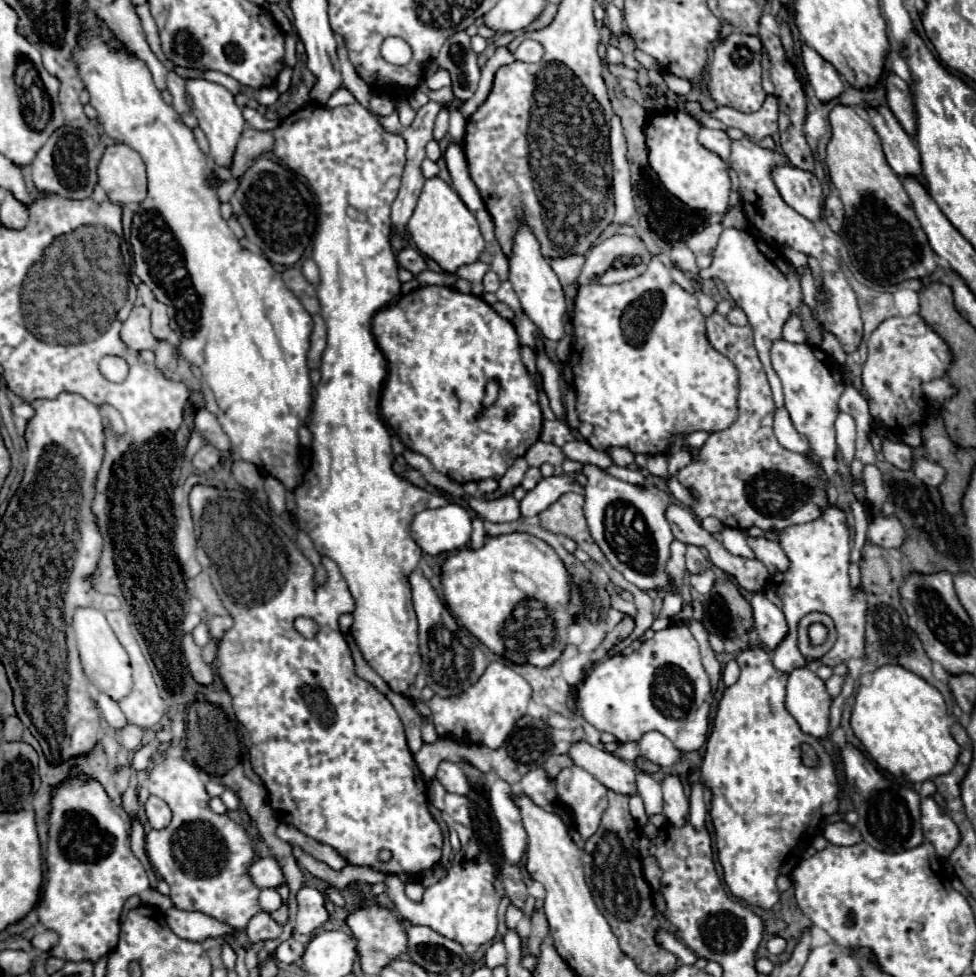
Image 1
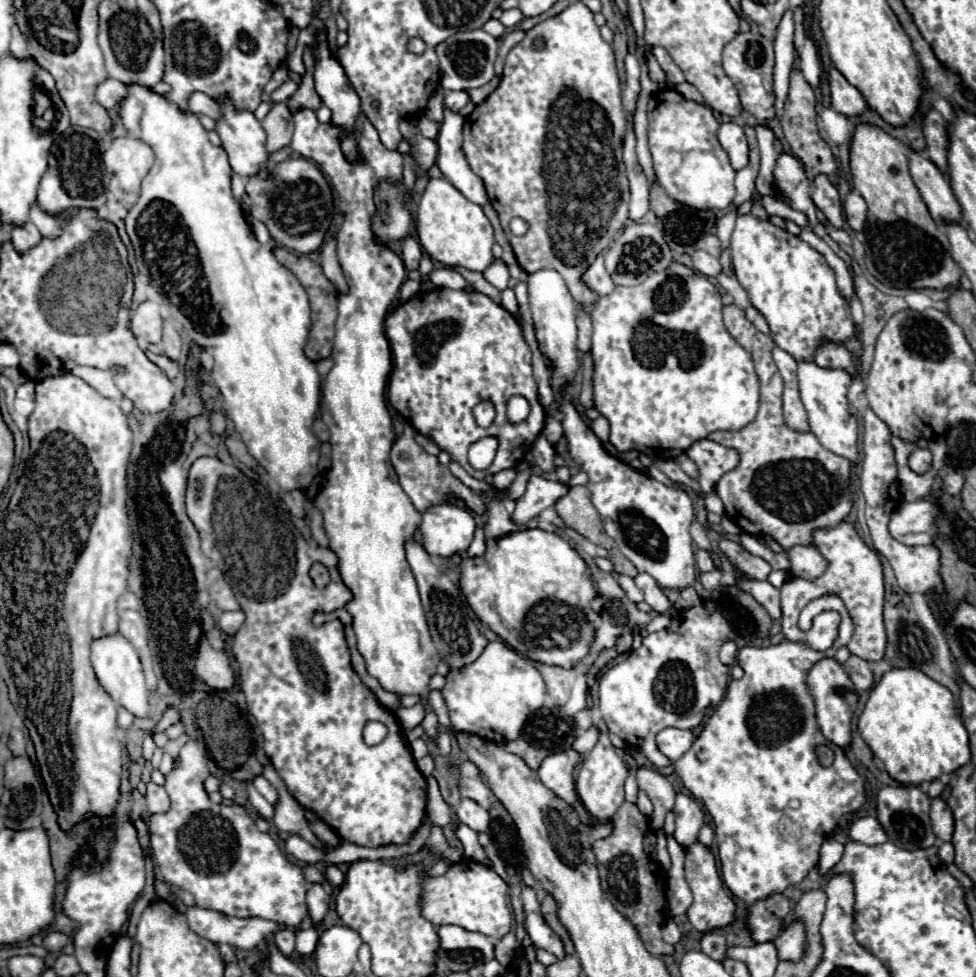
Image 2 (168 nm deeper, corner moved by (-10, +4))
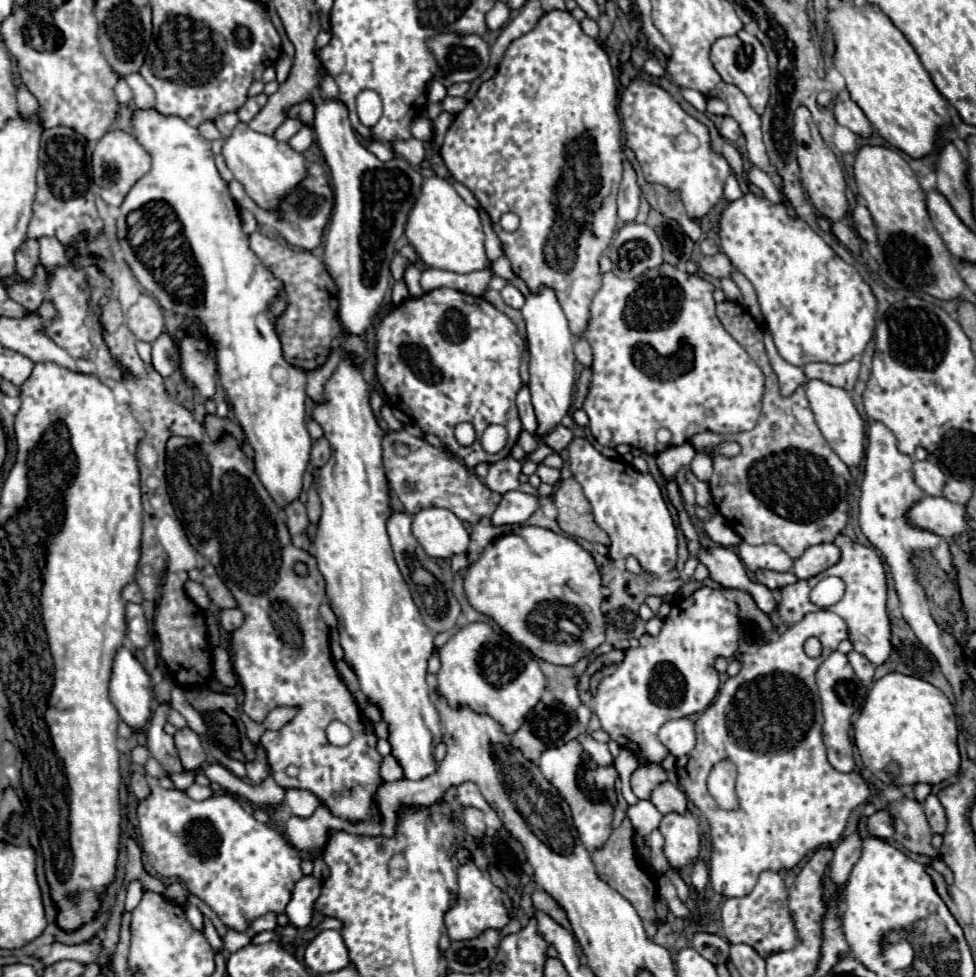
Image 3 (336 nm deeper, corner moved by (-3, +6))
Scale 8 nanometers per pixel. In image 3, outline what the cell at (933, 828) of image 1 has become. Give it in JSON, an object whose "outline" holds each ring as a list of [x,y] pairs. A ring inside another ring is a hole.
{"outline":[[[928,795],[926,797],[924,813],[928,817],[928,823],[930,823],[932,831],[934,833],[944,833],[944,829],[946,829],[946,813],[944,813],[944,807],[940,805],[936,795]]]}

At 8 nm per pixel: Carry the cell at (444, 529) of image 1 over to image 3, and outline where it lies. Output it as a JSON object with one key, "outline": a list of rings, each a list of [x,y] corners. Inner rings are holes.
{"outline":[[[422,509],[412,517],[412,533],[424,551],[436,559],[466,553],[470,537],[464,523],[448,509]]]}

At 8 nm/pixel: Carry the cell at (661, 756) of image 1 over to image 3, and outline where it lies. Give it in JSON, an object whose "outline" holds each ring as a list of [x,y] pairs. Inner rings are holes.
{"outline":[[[674,719],[660,727],[658,733],[660,741],[670,749],[674,757],[688,755],[696,745],[696,733],[694,733],[694,721],[690,719]]]}

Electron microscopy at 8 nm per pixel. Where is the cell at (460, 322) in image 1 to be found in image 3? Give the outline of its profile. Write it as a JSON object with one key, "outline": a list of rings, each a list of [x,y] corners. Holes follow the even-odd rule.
{"outline":[[[442,287],[428,291],[418,299],[406,299],[400,307],[382,319],[376,329],[376,337],[376,375],[390,399],[390,405],[402,409],[422,431],[436,435],[450,453],[466,463],[468,469],[474,469],[482,461],[496,463],[510,455],[510,449],[522,431],[516,409],[516,393],[522,387],[518,369],[526,343],[518,335],[516,325],[508,315],[498,311],[484,297],[474,297],[456,289]],[[462,421],[472,423],[476,429],[476,441],[470,447],[462,447],[454,437],[454,427]],[[492,423],[500,423],[508,429],[506,447],[496,455],[486,453],[480,445],[484,429]]]}

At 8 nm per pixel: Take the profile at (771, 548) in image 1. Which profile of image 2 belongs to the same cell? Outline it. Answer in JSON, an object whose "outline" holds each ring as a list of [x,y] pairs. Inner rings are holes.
{"outline":[[[797,545],[797,547],[791,547],[791,551],[787,551],[787,559],[791,563],[791,573],[795,577],[803,577],[803,579],[815,579],[819,577],[827,563],[825,559],[819,555],[819,551],[811,545]]]}

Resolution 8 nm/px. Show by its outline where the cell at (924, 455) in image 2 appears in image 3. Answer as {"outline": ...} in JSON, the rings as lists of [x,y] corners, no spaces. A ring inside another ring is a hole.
{"outline":[[[916,461],[914,463],[914,477],[916,483],[924,489],[926,495],[940,497],[942,489],[946,485],[946,475],[940,471],[940,467],[932,461]]]}

